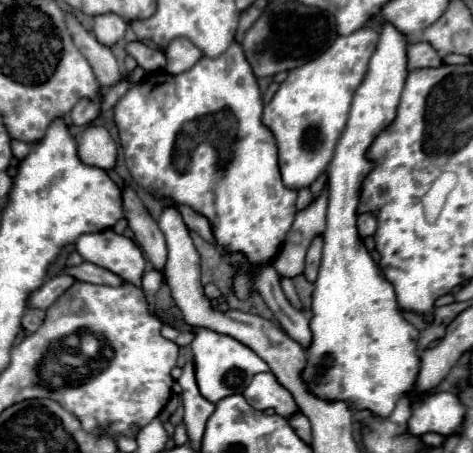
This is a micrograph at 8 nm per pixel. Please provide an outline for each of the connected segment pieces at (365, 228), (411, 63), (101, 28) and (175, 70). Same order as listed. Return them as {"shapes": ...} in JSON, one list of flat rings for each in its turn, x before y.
{"shapes":[[[360,215,356,225,358,225,358,235,362,239,366,239,366,237,374,235,374,231,376,231,376,217,374,215]],[[416,43,408,47,408,71,422,67,440,67,442,61,428,43]],[[116,13,96,15,92,33,96,35,96,39,100,39,100,43,108,43,108,47,112,47,116,41,124,37,126,27,128,27,128,21]],[[174,39,168,47,166,47,166,73,170,75,178,75,188,71,198,59,202,57,200,49,190,41,190,39]]]}

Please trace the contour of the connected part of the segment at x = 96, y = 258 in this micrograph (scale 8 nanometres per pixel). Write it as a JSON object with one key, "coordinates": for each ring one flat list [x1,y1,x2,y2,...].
{"coordinates":[[108,229,92,235,80,235,74,245,76,251,84,257,84,261,104,267,114,275,120,275,120,279,140,287,140,279,144,273,144,257,140,249,124,235]]}

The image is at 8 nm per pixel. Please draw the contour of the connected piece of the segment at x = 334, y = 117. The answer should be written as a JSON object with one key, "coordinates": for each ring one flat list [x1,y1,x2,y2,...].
{"coordinates":[[364,27,352,35,338,37,324,55,312,59,312,63,304,63,304,67,296,67,296,71,288,71,272,101,264,105,262,123,276,139,280,175,286,187,308,187,332,161,336,143,348,121,352,97,364,79,364,71,368,71,368,55,376,47,376,35,376,29]]}

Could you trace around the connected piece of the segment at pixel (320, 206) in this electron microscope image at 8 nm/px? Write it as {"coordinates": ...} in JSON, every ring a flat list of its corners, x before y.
{"coordinates":[[328,183,322,193,302,211,296,213,294,225,278,253,272,261,280,277,298,277,304,273,304,257,316,235,322,235,326,229,326,207,328,207]]}

